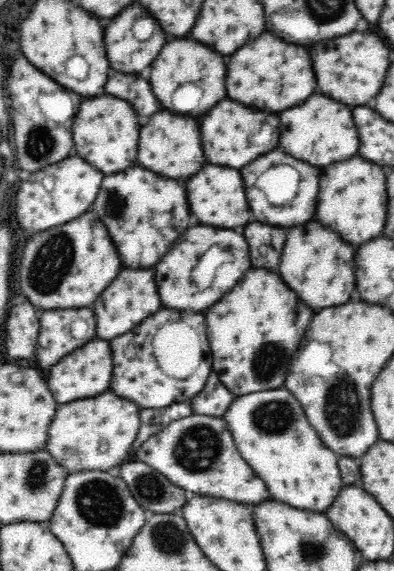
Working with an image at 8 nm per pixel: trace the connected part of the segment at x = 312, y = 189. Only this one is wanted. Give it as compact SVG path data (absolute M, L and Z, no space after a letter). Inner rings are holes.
M269 151L267 155L261 155L259 159L253 161L255 165L283 165L283 163L289 163L293 165L295 169L301 171L301 189L299 193L285 205L269 205L267 199L263 197L263 193L259 189L255 189L255 183L253 183L253 177L257 175L257 167L255 165L249 165L243 171L243 177L245 177L245 183L247 183L247 199L249 199L249 205L251 205L251 211L255 215L255 219L263 221L263 223L271 223L271 225L281 225L281 227L289 227L289 225L299 225L299 223L305 223L305 221L311 221L315 217L315 211L317 211L317 199L319 199L319 179L323 175L323 171L317 167L317 165L311 165L307 161L301 161L301 159L295 159L293 155L289 153L283 153L283 151ZM247 171L251 175L251 179L247 177Z

